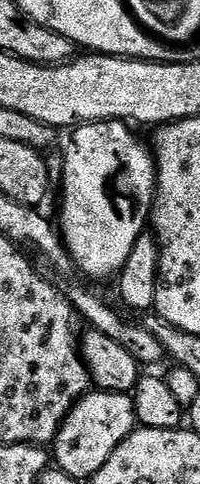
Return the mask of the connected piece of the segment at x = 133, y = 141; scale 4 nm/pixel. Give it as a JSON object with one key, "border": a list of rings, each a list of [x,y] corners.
{"border":[[[121,120],[79,124],[66,148],[60,235],[74,259],[75,269],[94,280],[113,281],[121,273],[132,246],[147,231],[154,207],[156,161],[151,149],[138,141],[133,130]]]}

